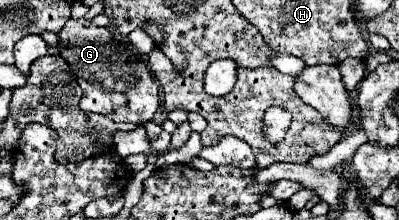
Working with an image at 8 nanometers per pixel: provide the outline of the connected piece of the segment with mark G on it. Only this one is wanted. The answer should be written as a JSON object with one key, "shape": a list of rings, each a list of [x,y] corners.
{"shape":[[[87,18],[67,20],[59,36],[59,56],[71,66],[77,84],[83,90],[79,108],[85,112],[103,114],[113,122],[145,124],[159,110],[159,86],[153,80],[141,56],[123,40],[117,40],[109,28],[95,26]]]}

